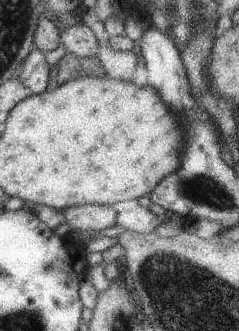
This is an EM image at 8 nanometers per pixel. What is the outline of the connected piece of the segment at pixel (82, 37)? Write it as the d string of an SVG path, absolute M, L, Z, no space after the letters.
M83 23L65 26L59 39L67 52L80 58L95 58L100 49L94 33Z

